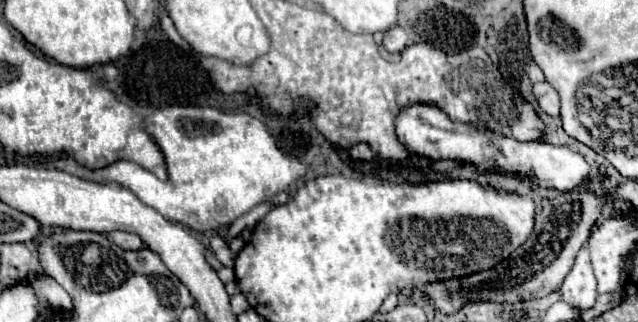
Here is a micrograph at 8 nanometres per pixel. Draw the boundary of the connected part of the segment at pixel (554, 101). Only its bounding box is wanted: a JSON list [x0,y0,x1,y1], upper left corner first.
[534,82,560,116]

